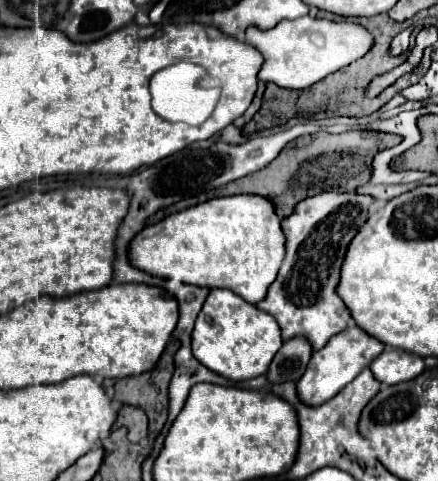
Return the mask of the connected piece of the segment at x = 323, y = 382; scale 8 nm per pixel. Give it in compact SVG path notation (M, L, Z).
M350 325L346 331L334 335L334 339L330 339L330 343L326 343L326 347L322 347L322 351L312 353L312 359L310 359L304 375L298 379L296 391L298 391L300 401L310 407L318 407L318 405L326 403L342 387L346 387L346 383L350 383L364 367L368 367L370 361L382 353L382 349L384 349L384 345L378 339L366 335L356 325Z

